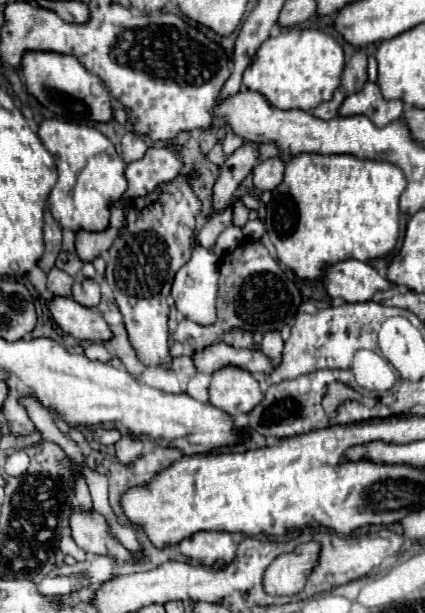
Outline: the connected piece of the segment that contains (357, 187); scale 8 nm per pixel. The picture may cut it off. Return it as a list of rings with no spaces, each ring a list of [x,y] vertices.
[[[300,153],[286,163],[284,181],[272,191],[272,201],[266,205],[266,231],[276,249],[276,257],[300,279],[320,281],[318,269],[346,259],[370,261],[386,257],[398,241],[398,199],[406,189],[406,177],[400,167],[384,161],[358,159],[354,155],[318,155]]]

